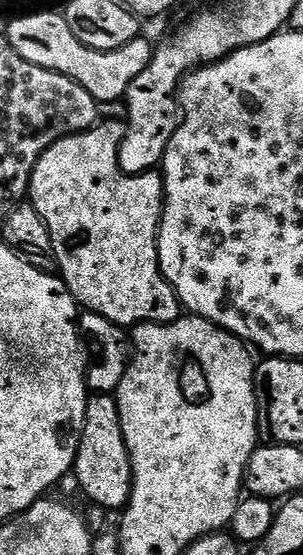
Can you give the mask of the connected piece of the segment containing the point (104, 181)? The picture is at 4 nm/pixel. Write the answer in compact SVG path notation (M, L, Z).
M105 121L99 122L97 125L90 128L89 131L83 131L81 135L69 135L64 137L60 141L53 143L50 148L48 148L45 153L40 157L40 161L36 161L36 169L32 173L30 178L30 194L28 196L29 202L34 204L36 213L40 213L40 217L44 217L44 225L48 225L48 229L52 233L52 249L56 253L56 261L58 262L57 274L66 283L66 287L74 294L74 300L77 301L86 311L91 311L96 313L100 317L108 317L108 321L113 323L119 323L120 326L130 329L135 325L140 323L171 323L176 321L184 311L181 303L178 302L178 294L172 289L172 285L168 285L168 281L162 275L162 270L160 269L160 261L158 260L158 227L162 223L162 204L166 197L166 190L162 188L162 177L157 170L145 171L143 175L126 175L120 169L118 164L118 145L120 142L120 127L114 123L105 123Z

